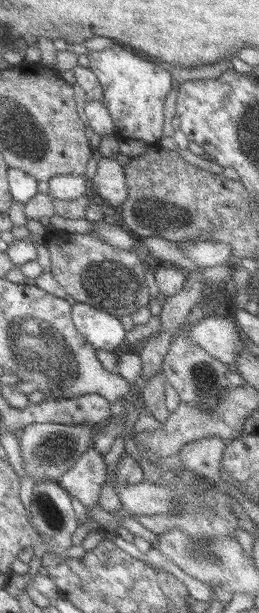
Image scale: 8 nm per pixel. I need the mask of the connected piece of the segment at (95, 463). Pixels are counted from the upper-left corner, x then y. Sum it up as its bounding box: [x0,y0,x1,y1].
[57,449,107,508]

